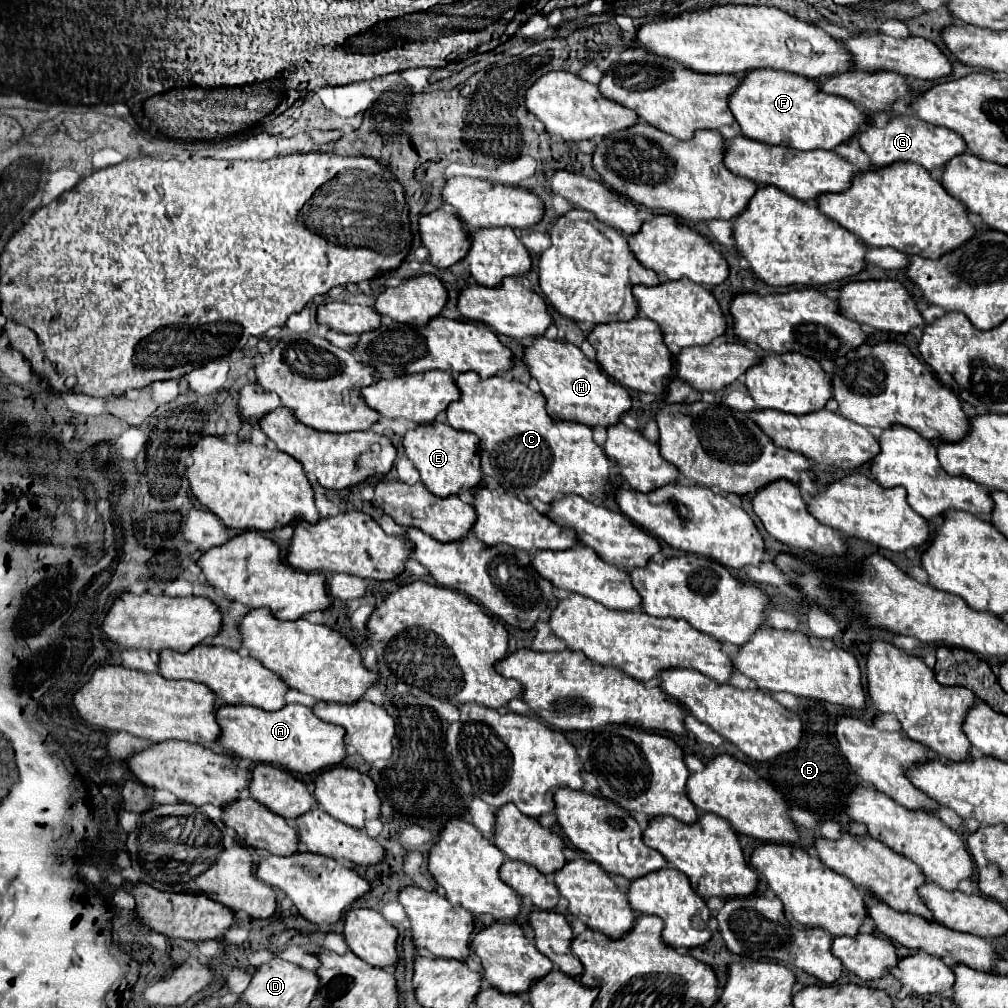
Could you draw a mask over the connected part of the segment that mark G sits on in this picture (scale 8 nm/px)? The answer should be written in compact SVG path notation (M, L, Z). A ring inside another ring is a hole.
M892 117L892 121L884 127L866 127L860 135L860 145L864 149L864 153L870 155L870 159L878 165L878 167L888 167L892 163L918 163L922 167L926 167L928 171L942 171L946 167L946 163L950 159L954 159L954 155L960 153L968 153L966 141L946 129L946 127L936 127L930 125L918 117Z

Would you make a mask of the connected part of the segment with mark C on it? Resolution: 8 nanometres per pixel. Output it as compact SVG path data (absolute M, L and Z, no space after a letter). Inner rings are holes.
M474 373L454 375L454 381L462 393L462 399L446 409L448 425L458 431L474 433L480 439L482 473L494 477L506 493L522 497L526 501L540 499L542 503L552 503L558 495L580 495L588 501L592 501L594 497L606 497L604 485L610 481L610 469L616 463L608 459L604 449L594 443L590 427L580 423L552 421L546 413L544 395L534 393L528 385L522 385L520 381L508 381L504 377L480 379Z

